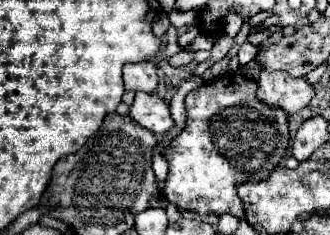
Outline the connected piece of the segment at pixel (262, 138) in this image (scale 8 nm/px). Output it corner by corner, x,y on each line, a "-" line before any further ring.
225,73
213,83
203,83
197,91
187,93
185,109
187,109
187,125
177,139
163,151
163,157
169,163
167,181
163,195
169,203
179,209
185,209
193,215
223,215
231,213
237,219
243,217
243,201
237,197
237,187
247,181
261,181
271,169
279,165
285,157
289,133
287,133
287,115
281,109
271,109
257,101
255,97
257,83
247,79
241,73

